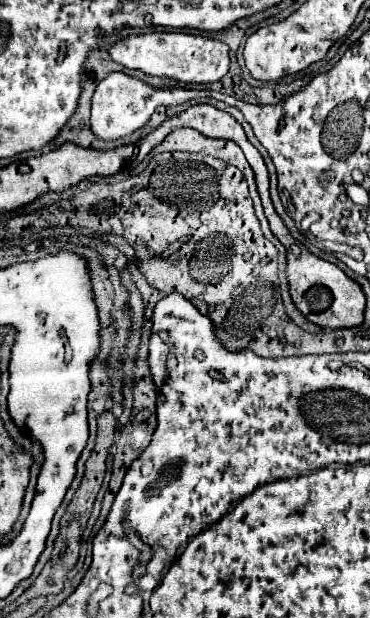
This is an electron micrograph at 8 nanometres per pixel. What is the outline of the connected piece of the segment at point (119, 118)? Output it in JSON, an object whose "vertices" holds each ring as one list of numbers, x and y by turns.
{"vertices":[[110,73,98,87,92,97,92,117,90,117,90,127,92,133,104,141,116,141,122,139,140,127,144,127,154,109,160,105,160,91,126,75,126,73]]}

